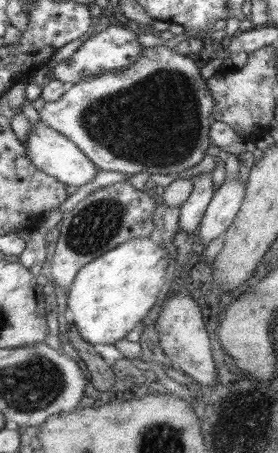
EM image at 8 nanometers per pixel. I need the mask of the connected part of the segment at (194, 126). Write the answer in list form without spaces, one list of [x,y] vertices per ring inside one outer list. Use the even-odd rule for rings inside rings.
[[[156,46],[154,48],[144,48],[141,57],[133,63],[127,64],[121,71],[103,72],[96,76],[89,76],[87,79],[78,81],[54,102],[47,102],[40,110],[40,121],[44,121],[50,128],[61,132],[67,136],[76,146],[97,166],[100,170],[108,172],[122,172],[122,174],[134,175],[138,172],[149,172],[150,174],[180,174],[187,168],[192,168],[200,164],[206,155],[206,149],[212,144],[208,137],[210,126],[213,122],[213,108],[215,105],[214,97],[206,84],[205,78],[200,73],[201,63],[198,58],[191,54],[181,54],[168,46]]]

